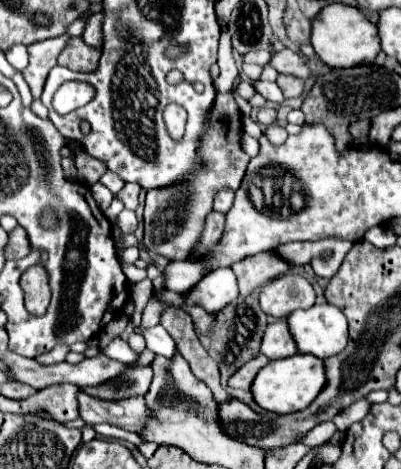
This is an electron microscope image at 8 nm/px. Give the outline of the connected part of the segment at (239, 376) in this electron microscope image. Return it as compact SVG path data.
M256 356L248 366L242 366L242 368L228 380L228 386L248 390L248 388L252 386L252 380L254 380L256 374L260 372L260 368L264 368L266 364L268 364L268 358L266 358L266 356Z

